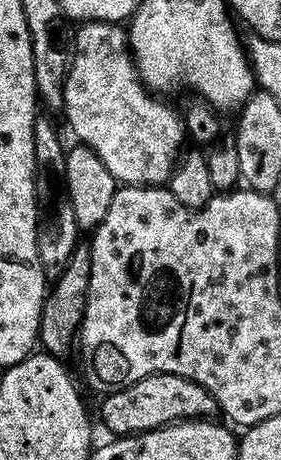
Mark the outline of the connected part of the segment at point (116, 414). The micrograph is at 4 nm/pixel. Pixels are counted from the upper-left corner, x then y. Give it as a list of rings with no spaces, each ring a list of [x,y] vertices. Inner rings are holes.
[[[156,372],[126,388],[116,389],[104,397],[101,404],[101,420],[114,437],[132,436],[138,432],[150,432],[164,424],[176,424],[178,420],[209,418],[218,411],[215,398],[199,382],[179,374]]]

